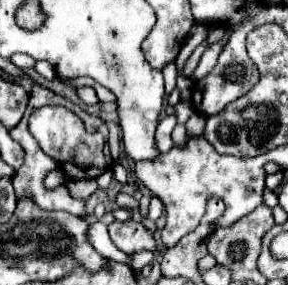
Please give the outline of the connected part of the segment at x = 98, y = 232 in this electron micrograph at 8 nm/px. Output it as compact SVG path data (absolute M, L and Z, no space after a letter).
M95 221L91 227L89 227L89 241L91 245L105 257L113 259L113 261L119 261L119 263L128 264L130 256L119 251L111 239L109 239L109 233L107 233L107 227L101 223L101 221Z

